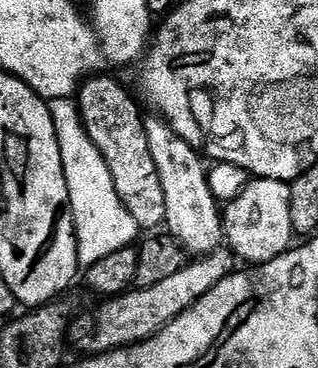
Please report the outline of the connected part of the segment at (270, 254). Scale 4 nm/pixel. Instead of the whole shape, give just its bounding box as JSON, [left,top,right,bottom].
[222,178,296,264]

